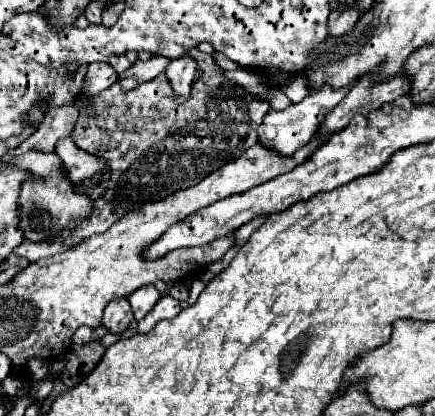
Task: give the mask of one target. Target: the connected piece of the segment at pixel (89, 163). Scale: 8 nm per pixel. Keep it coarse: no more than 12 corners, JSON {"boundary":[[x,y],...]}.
{"boundary":[[70,136],[56,142],[74,184],[106,168],[102,158],[80,150]]}

